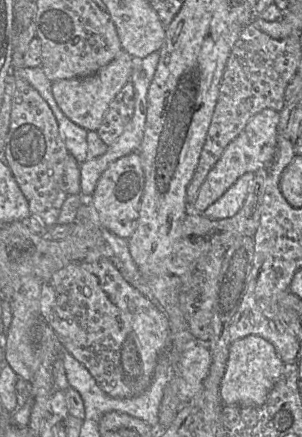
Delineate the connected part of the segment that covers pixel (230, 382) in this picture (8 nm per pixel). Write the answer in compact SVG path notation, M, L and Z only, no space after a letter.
M248 335L229 346L226 370L221 381L220 396L224 405L259 406L280 378L285 363L274 346L258 335Z

